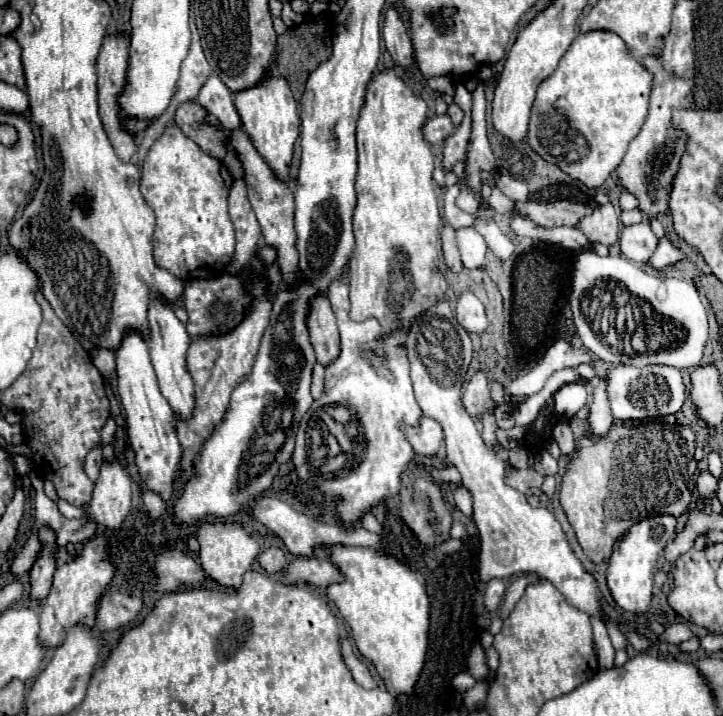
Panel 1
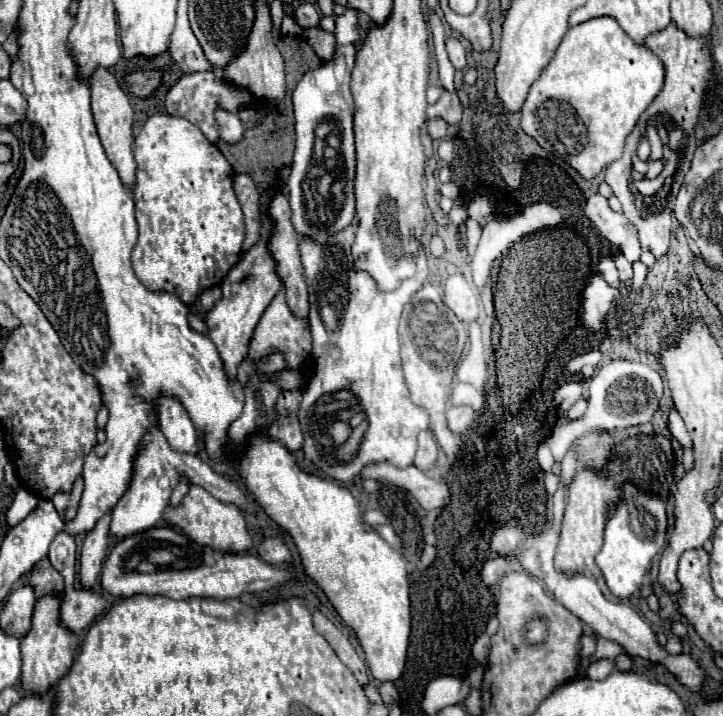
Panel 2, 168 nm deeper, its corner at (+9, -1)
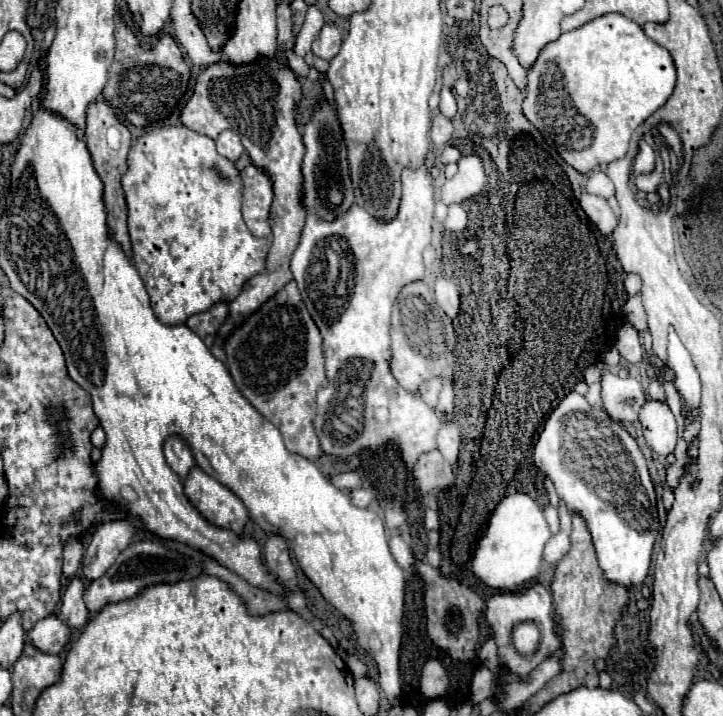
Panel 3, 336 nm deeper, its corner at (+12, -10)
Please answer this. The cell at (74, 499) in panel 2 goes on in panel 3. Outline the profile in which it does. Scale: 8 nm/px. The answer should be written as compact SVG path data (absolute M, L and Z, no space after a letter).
M70 536L64 544L64 576L76 576L78 570L80 570L80 562L82 562L82 554L84 554L84 548L82 548L82 542L78 540L78 536Z

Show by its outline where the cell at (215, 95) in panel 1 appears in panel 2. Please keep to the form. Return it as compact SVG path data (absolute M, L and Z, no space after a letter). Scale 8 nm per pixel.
M219 109L215 113L215 119L219 123L219 139L225 141L225 143L237 143L243 139L243 133L245 133L245 127L243 123L239 121L239 117L235 113L229 113L229 111L223 111Z

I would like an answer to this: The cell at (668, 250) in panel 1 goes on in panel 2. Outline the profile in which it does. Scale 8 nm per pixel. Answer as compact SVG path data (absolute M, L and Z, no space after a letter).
M637 261L633 264L633 289L641 293L643 285L645 283L646 276L648 274L648 268L640 261Z

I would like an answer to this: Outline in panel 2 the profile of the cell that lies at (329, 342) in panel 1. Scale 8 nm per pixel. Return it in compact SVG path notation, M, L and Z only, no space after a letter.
M283 191L271 201L271 219L275 219L275 235L271 237L271 255L275 255L279 277L287 287L287 303L299 317L307 317L307 285L303 267L299 263L299 249L295 229L291 225L289 201Z

